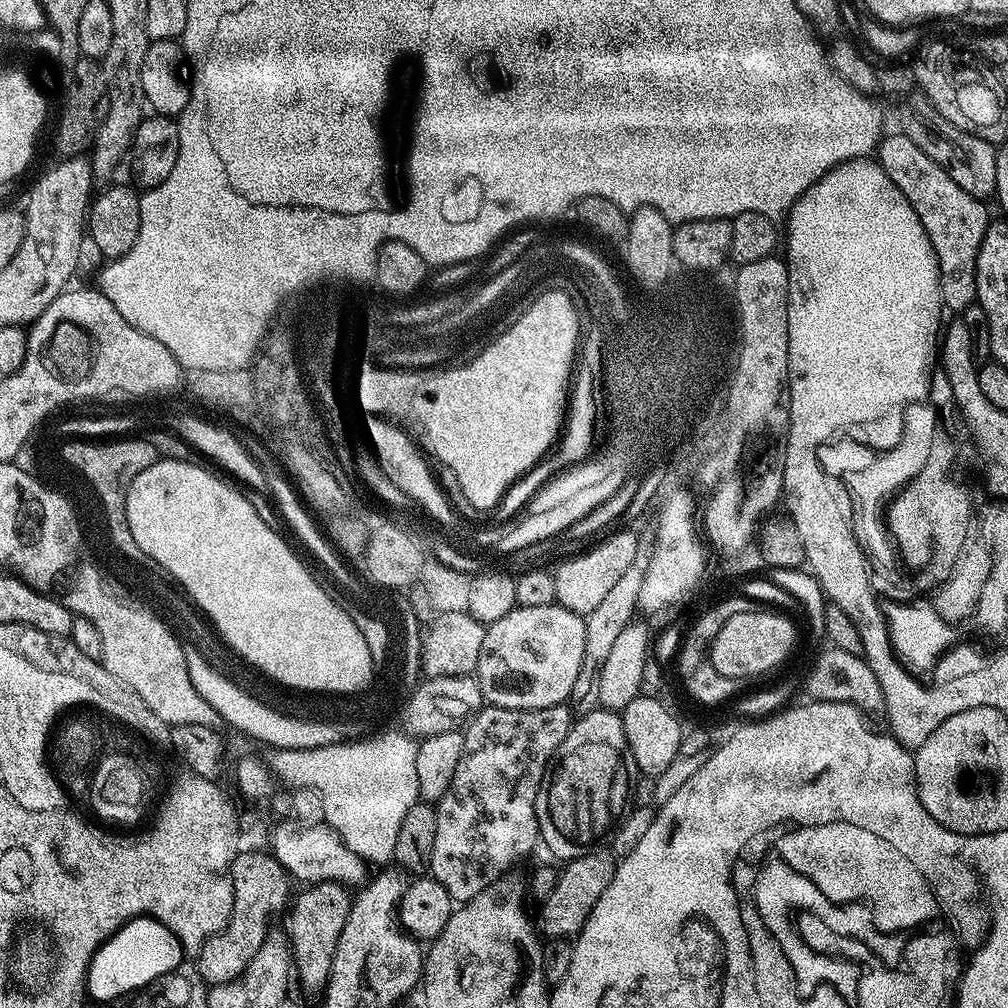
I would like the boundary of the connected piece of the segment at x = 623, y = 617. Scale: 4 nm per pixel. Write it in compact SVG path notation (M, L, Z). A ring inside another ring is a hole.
M651 527L639 529L636 537L634 562L630 562L630 566L626 566L626 574L622 574L622 578L618 578L618 583L602 597L601 604L594 606L594 610L590 610L584 616L586 640L582 650L582 664L578 666L578 676L574 678L573 689L570 690L567 698L571 711L577 717L593 712L599 705L599 674L602 672L602 666L606 663L606 658L609 657L610 648L617 641L618 634L621 634L622 630L626 630L629 624L633 623L635 616L632 615L637 615L639 607L638 590L642 588L642 578L646 572L646 566L650 562L654 536L655 533Z

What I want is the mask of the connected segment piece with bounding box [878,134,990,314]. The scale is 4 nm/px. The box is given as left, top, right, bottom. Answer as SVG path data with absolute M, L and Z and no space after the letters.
M903 134L885 135L878 145L878 163L881 170L888 175L906 194L906 202L914 206L914 214L918 214L918 222L922 222L922 230L926 230L926 238L930 238L930 246L938 262L940 275L940 303L956 314L963 313L965 308L976 303L976 263L978 262L978 246L982 246L982 234L986 234L990 223L988 204L976 196L966 194L934 158L922 154L914 142Z

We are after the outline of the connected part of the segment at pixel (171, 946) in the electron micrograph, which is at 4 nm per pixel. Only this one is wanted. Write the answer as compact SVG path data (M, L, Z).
M152 917L120 920L116 927L97 940L88 956L91 962L85 976L87 995L102 1002L114 1002L148 986L161 976L180 967L184 955L180 940L164 923Z

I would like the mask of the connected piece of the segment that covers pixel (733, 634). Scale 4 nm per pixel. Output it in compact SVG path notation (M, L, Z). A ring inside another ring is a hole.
M776 610L734 614L727 619L711 642L711 666L727 678L736 678L743 682L748 682L751 676L760 676L763 672L778 667L791 654L792 643L796 640L796 632L787 618L787 615Z

